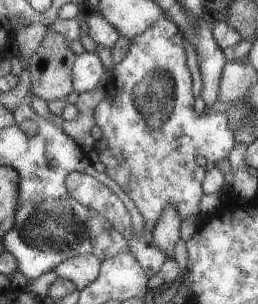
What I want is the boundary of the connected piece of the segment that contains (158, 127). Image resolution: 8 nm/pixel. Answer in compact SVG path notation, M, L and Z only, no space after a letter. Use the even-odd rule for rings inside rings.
M160 17L142 33L132 36L129 41L126 55L112 67L112 87L108 89L105 101L94 109L95 124L101 129L94 149L98 161L104 166L104 173L132 199L144 220L144 233L138 237L131 234L128 237L127 249L149 278L160 269L166 259L170 259L168 255L158 251L150 239L158 215L161 215L162 209L168 205L176 209L181 220L198 213L198 201L203 194L201 181L206 170L196 163L196 157L201 155L211 164L216 163L228 155L235 141L233 131L228 129L224 112L209 116L204 113L197 114L192 109L194 98L190 89L190 71L186 65L184 43L173 21Z

